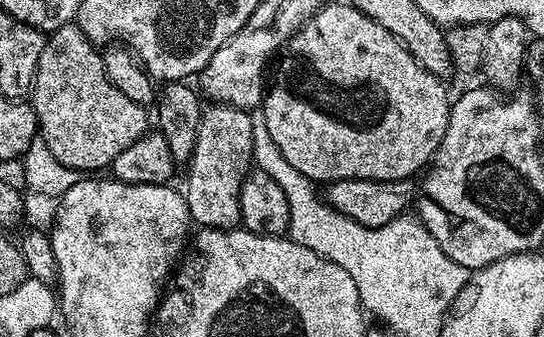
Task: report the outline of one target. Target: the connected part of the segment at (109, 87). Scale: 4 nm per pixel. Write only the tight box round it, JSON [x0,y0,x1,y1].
[30,23,150,171]

